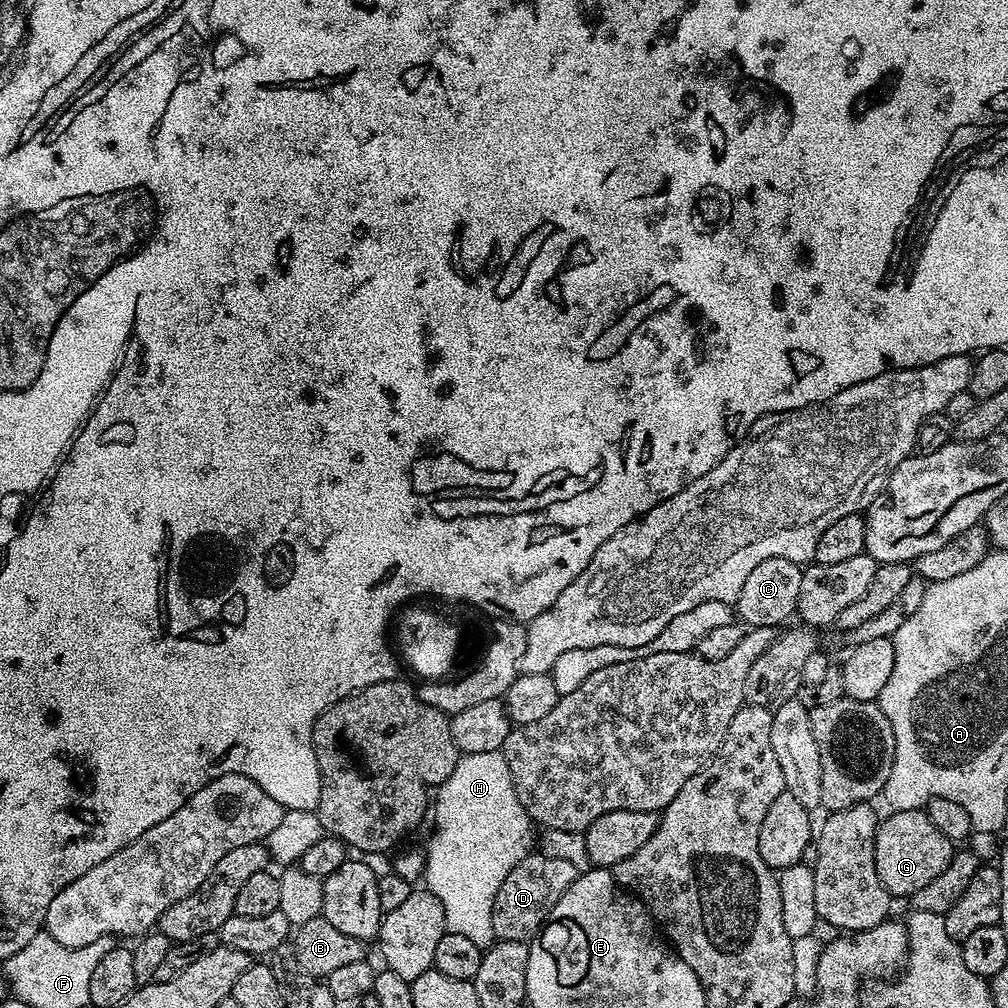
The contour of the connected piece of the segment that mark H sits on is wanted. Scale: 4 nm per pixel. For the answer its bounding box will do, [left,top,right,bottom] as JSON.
[423,751,534,950]

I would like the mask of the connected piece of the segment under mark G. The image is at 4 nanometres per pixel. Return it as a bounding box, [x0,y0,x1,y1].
[876,808,954,897]

